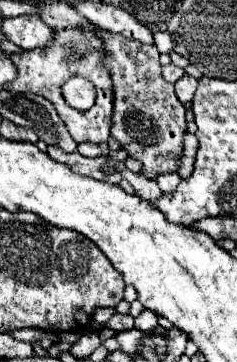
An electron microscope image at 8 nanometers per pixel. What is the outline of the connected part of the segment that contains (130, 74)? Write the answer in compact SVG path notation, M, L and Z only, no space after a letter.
M98 31L104 39L104 51L108 53L104 63L110 67L114 83L114 115L112 137L122 143L122 149L130 157L142 161L144 177L154 179L158 173L176 171L182 155L182 139L186 133L184 105L174 93L174 85L164 81L160 67L160 53L156 45L144 45L130 41L122 35Z

